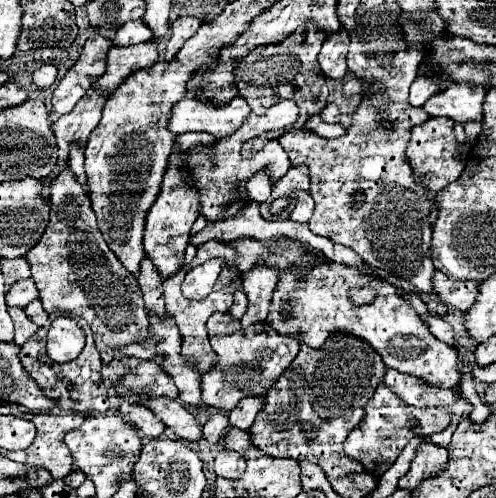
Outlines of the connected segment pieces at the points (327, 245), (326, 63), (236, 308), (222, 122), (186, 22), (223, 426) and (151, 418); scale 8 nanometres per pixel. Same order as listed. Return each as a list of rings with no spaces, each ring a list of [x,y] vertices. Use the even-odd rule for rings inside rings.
[[[249,202],[245,206],[245,210],[241,210],[235,218],[229,218],[225,222],[217,222],[215,226],[205,226],[199,234],[191,236],[191,244],[193,246],[199,246],[203,242],[209,242],[209,240],[233,240],[233,238],[239,238],[239,236],[249,236],[249,238],[257,238],[257,240],[271,240],[271,238],[277,238],[277,236],[289,236],[289,238],[297,238],[301,240],[309,250],[313,252],[321,252],[325,254],[331,262],[341,262],[345,266],[353,266],[353,268],[361,268],[361,272],[369,272],[369,266],[349,248],[345,246],[339,246],[339,244],[333,244],[331,240],[325,240],[317,234],[313,234],[307,224],[299,224],[299,222],[291,222],[291,220],[277,220],[277,222],[271,222],[271,220],[265,220],[261,214],[259,214],[259,204],[253,204]]]
[[[343,28],[339,34],[333,34],[325,40],[325,44],[319,52],[319,64],[321,64],[321,70],[327,78],[333,78],[333,80],[345,78],[345,74],[347,74],[347,64],[345,64],[347,50],[349,50],[349,36],[345,34]]]
[[[239,288],[237,292],[235,292],[235,302],[233,302],[233,306],[229,308],[229,314],[233,314],[237,320],[245,314],[245,310],[247,310],[247,296],[245,296],[245,292]]]
[[[185,96],[185,100],[173,104],[167,128],[173,134],[199,130],[213,136],[229,136],[241,126],[249,112],[251,108],[241,96],[233,98],[225,108],[209,108],[209,104],[197,104],[197,100]]]
[[[177,18],[173,24],[171,24],[171,38],[167,42],[167,52],[165,52],[165,60],[171,60],[179,48],[197,32],[197,28],[201,26],[203,22],[197,20],[197,18]]]
[[[221,410],[209,414],[207,422],[203,424],[203,436],[211,444],[217,444],[227,430],[229,430],[229,420],[227,420],[227,414],[223,414]]]
[[[119,396],[119,412],[125,418],[125,422],[137,426],[147,438],[159,438],[165,430],[165,424],[143,404],[129,404],[125,398]]]

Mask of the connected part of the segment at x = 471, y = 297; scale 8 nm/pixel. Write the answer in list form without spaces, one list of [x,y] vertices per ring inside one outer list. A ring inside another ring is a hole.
[[[437,270],[433,276],[433,284],[435,284],[435,292],[439,294],[439,298],[459,312],[469,312],[471,304],[475,304],[477,300],[479,282],[451,280],[443,272]]]

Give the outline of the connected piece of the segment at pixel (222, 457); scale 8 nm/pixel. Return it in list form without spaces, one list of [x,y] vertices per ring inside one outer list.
[[[219,452],[215,458],[215,474],[221,478],[237,480],[245,472],[245,458],[235,452]]]

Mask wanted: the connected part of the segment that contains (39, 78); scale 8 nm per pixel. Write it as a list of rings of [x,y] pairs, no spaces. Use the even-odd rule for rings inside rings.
[[[43,64],[39,70],[33,72],[33,82],[41,88],[51,86],[55,82],[55,78],[57,78],[57,68],[53,64]]]

